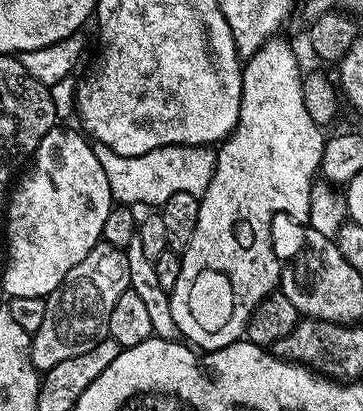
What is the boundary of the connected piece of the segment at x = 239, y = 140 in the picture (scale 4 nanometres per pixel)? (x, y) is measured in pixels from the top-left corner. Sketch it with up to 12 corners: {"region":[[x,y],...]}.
{"region":[[282,38],[244,61],[233,133],[169,293],[201,350],[281,283],[276,212],[327,139]]}

